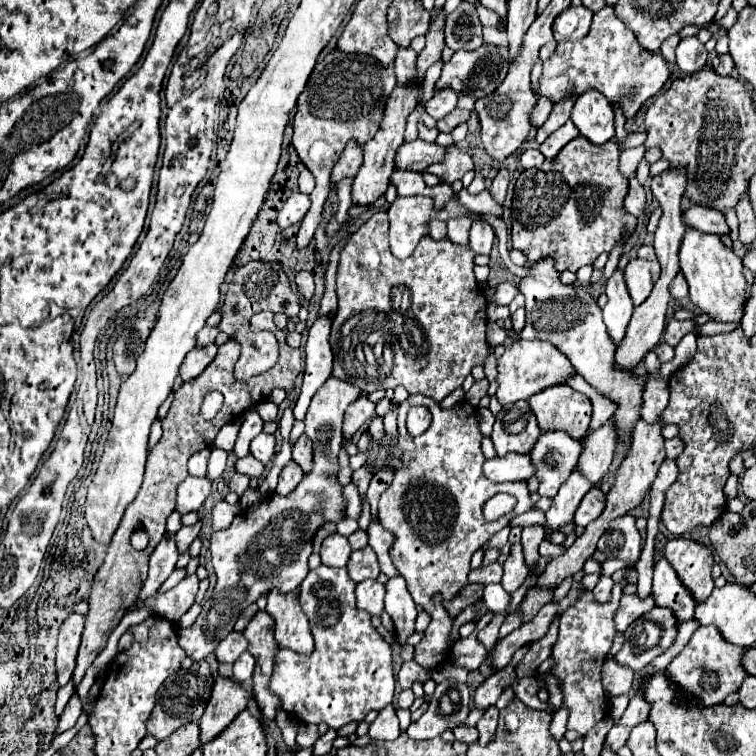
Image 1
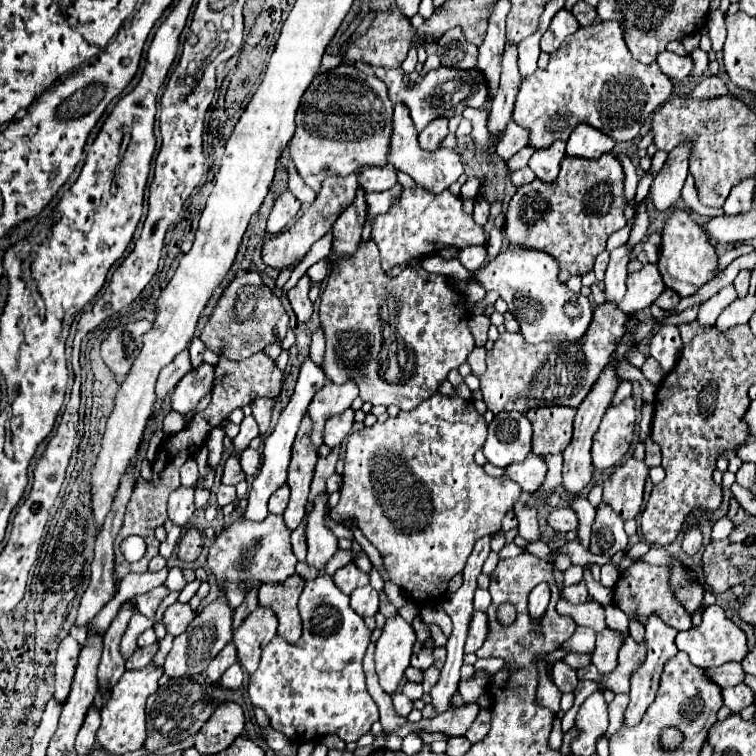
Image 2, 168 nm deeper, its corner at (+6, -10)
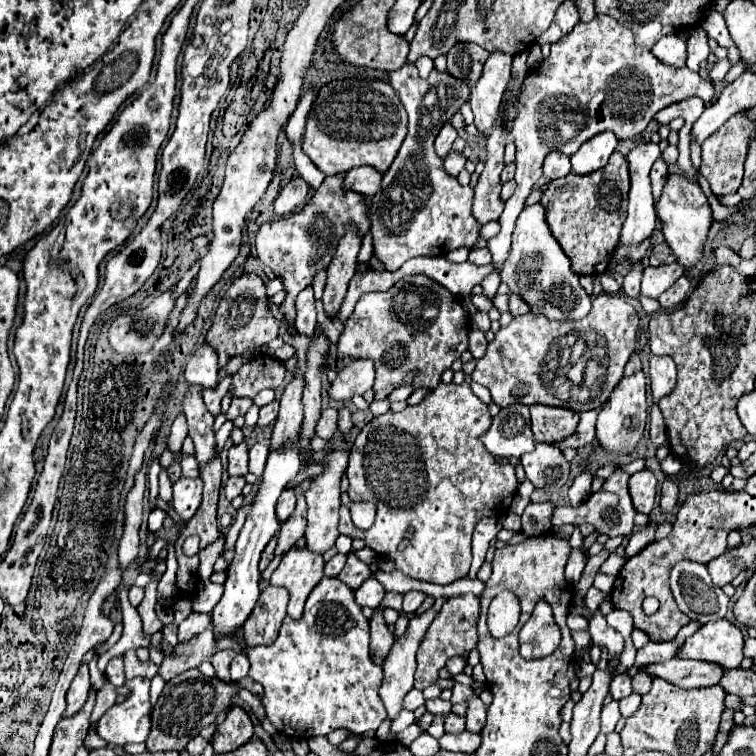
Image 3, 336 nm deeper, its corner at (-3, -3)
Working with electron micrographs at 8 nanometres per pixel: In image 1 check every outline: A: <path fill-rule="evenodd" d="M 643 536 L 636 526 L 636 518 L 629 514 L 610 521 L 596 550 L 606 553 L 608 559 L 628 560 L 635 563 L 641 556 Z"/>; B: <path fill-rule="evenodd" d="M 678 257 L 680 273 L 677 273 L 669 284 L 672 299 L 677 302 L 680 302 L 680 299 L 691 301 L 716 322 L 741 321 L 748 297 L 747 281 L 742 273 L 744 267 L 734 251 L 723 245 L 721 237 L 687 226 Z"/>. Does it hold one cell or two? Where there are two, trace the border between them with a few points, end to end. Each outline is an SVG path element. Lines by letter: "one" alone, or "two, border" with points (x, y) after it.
A: one
B: two, border (680, 271), (687, 283), (687, 299)

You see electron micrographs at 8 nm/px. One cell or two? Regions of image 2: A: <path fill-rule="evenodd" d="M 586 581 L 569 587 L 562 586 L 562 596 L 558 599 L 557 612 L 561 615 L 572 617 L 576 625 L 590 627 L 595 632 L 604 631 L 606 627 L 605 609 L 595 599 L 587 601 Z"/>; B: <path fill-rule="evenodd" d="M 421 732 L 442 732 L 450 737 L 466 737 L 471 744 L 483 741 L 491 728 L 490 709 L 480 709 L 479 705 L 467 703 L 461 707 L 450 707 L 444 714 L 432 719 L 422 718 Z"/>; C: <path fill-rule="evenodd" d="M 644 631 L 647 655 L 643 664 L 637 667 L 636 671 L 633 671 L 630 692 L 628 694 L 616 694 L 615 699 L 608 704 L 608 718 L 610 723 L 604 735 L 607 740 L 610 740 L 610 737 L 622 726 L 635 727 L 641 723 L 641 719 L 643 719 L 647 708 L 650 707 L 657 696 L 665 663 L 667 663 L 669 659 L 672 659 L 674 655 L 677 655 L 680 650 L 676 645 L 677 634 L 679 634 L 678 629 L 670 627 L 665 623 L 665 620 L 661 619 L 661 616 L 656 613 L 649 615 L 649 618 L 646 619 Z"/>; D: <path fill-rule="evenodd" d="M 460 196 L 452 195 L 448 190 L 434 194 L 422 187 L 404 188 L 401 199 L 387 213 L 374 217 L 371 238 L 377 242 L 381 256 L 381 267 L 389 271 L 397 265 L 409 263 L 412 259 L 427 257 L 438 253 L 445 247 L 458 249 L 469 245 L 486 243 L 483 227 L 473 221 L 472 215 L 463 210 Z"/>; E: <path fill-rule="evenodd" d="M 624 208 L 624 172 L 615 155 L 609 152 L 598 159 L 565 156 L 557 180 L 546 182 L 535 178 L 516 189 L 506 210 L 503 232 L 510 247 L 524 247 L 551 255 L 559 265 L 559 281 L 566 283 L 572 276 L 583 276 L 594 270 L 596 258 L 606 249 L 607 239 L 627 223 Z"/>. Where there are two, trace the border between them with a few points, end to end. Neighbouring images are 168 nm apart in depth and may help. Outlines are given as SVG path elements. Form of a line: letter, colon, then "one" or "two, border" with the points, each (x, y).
A: two, border (561, 598), (574, 605), (586, 602)
B: two, border (480, 709), (474, 721), (464, 733), (464, 736)
C: two, border (628, 694), (629, 700), (623, 712), (623, 725)
D: one
E: one

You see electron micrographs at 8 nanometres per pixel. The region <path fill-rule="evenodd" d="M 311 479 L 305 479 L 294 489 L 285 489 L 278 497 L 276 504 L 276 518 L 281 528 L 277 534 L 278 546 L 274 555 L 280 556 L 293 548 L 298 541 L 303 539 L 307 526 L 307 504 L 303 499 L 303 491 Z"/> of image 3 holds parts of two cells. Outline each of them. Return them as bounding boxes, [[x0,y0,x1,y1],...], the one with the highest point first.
[[274,478,310,556],[276,489,297,524]]

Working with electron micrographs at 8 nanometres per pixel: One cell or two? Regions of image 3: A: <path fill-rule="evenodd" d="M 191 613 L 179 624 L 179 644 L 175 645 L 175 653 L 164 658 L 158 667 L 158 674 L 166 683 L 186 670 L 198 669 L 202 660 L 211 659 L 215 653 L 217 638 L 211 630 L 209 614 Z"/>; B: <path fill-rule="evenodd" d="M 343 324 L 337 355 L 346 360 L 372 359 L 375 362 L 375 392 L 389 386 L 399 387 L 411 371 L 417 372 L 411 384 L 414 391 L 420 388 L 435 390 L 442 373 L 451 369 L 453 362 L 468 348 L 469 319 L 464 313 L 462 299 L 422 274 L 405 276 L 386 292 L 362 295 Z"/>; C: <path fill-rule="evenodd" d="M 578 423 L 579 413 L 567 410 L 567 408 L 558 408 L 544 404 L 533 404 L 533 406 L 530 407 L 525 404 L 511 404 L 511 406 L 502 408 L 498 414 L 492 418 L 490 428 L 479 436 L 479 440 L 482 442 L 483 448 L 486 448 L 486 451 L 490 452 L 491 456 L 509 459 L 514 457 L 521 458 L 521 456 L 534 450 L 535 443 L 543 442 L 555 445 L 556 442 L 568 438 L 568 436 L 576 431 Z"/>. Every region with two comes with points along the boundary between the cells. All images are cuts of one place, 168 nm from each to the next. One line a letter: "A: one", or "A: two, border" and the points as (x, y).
A: two, border (210, 629), (207, 628), (188, 642), (179, 644)
B: one
C: two, border (529, 407), (529, 425), (535, 442)

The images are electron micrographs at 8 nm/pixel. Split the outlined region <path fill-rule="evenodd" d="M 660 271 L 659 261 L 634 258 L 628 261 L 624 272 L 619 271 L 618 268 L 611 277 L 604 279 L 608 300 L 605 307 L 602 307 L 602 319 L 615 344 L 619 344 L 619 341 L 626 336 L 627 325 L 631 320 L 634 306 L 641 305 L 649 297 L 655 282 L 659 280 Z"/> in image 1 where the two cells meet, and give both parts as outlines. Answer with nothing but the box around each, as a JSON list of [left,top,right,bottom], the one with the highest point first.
[[624,258,660,306],[602,268,634,344]]

